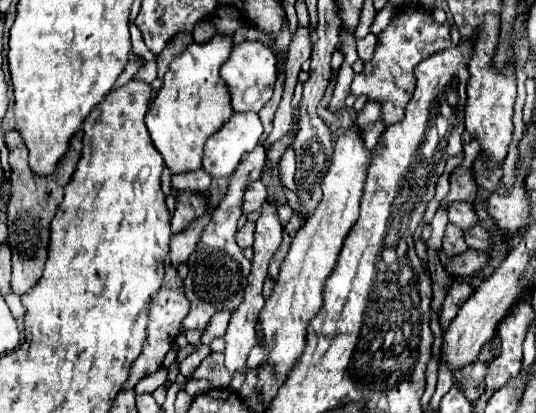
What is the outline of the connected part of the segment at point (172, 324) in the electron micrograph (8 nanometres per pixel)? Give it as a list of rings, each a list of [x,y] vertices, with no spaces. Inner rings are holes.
[[[169,256],[163,260],[165,264],[165,278],[163,278],[163,286],[157,292],[157,296],[153,296],[153,304],[149,306],[149,324],[147,324],[147,340],[145,340],[145,348],[141,350],[141,356],[131,364],[131,372],[129,378],[123,386],[123,390],[133,388],[141,378],[145,378],[147,374],[153,374],[161,368],[165,354],[171,350],[173,340],[177,338],[177,334],[181,332],[181,322],[189,312],[189,300],[185,296],[185,286],[181,276],[177,274],[177,268],[173,268],[173,264],[169,264]]]

